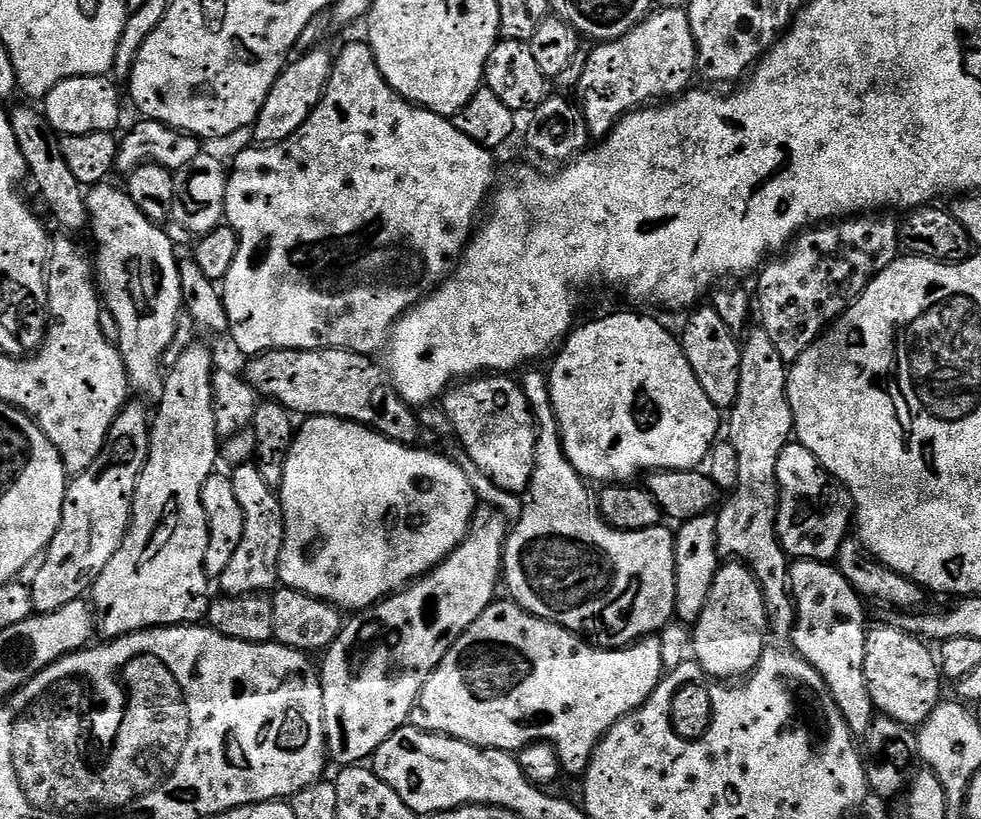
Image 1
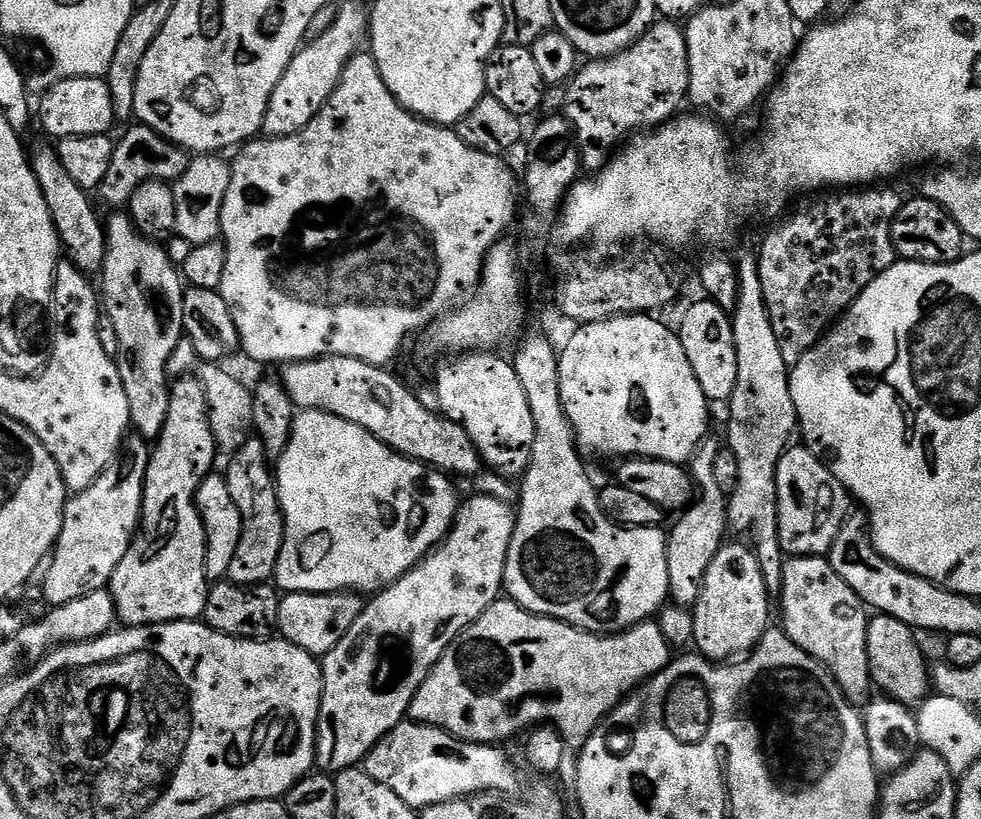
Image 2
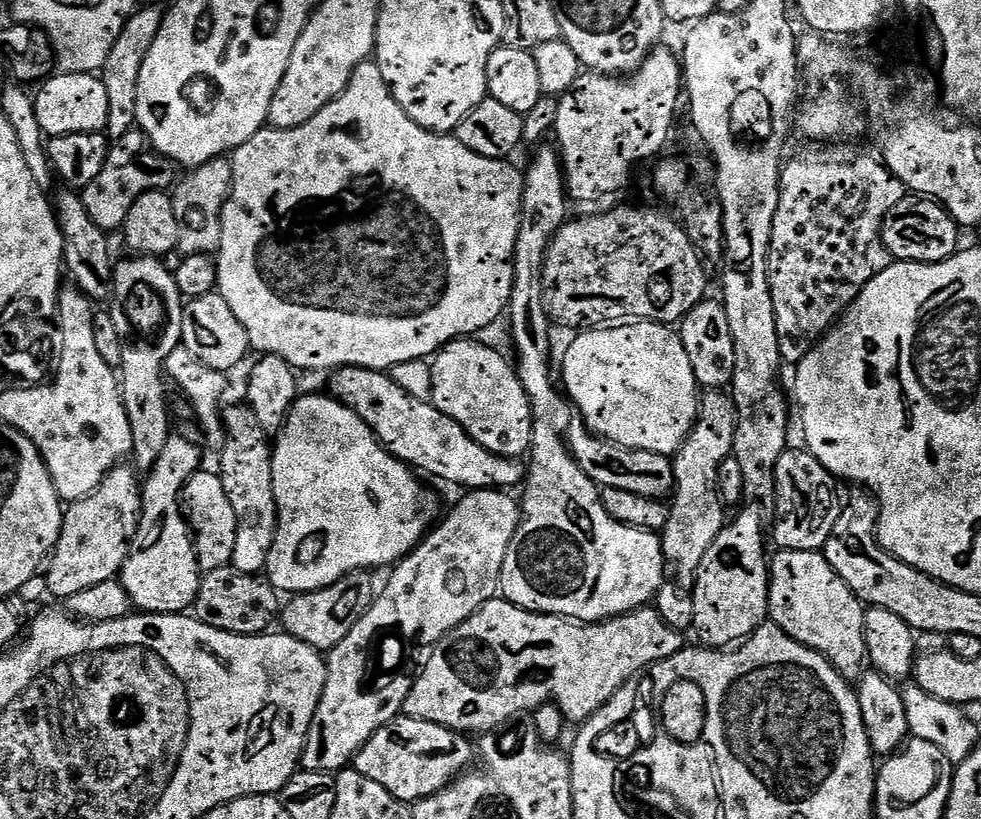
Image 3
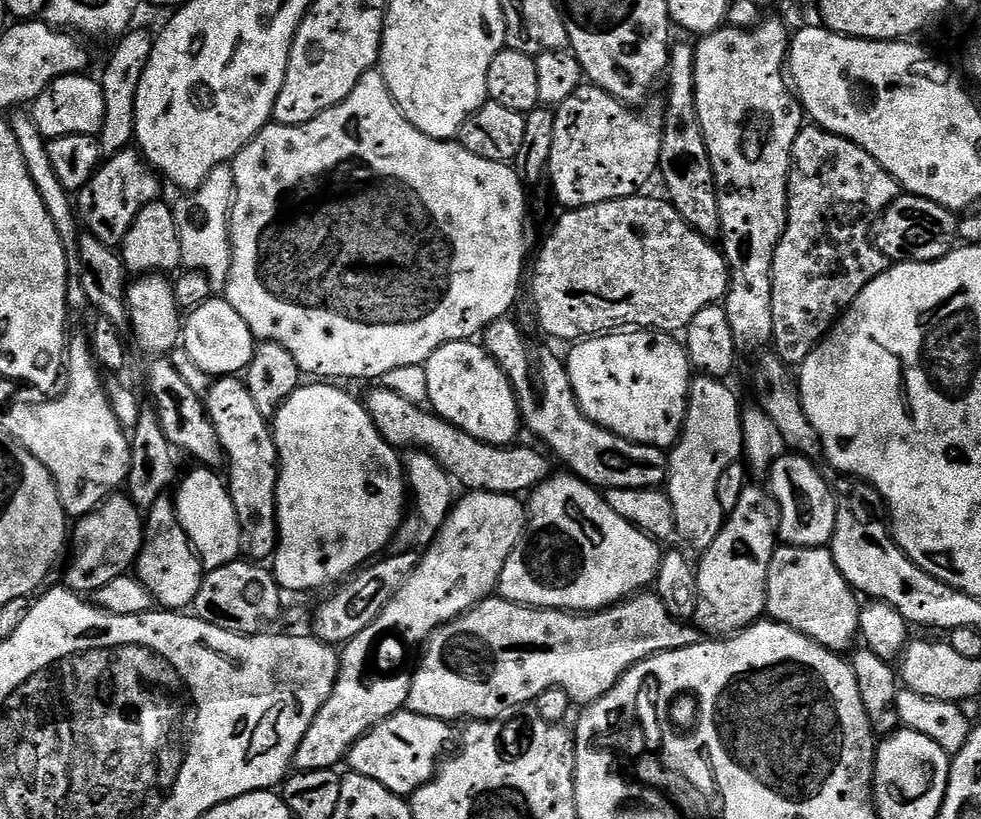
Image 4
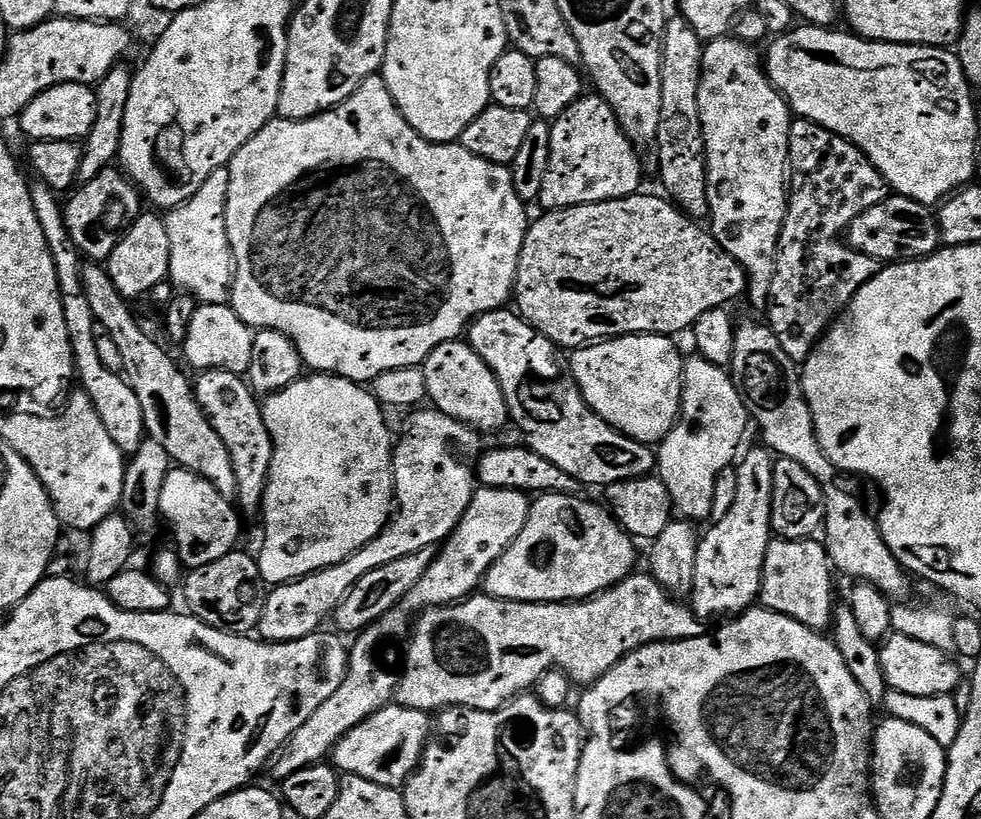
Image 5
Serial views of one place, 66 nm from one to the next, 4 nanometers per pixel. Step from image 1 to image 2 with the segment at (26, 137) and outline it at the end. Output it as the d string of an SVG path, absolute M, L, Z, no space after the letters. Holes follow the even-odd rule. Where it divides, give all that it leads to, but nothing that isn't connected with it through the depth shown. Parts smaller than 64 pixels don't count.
M44 140L38 141L30 148L30 159L34 174L38 178L38 186L42 186L42 198L46 198L46 206L56 227L63 255L71 260L74 266L78 266L78 270L82 270L85 276L95 277L95 272L96 275L103 273L108 249L105 221L102 216L100 220L99 214L96 213L96 208L88 197L91 195L82 186L78 186L78 182L70 178L66 166L62 166L62 158L58 158L56 153L56 144Z

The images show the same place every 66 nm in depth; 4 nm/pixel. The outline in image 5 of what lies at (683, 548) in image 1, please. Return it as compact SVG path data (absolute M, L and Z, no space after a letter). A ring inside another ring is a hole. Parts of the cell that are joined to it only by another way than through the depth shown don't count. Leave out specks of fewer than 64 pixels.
M698 354L693 355L693 360L685 359L684 392L680 395L680 419L672 427L672 433L660 441L656 458L659 478L670 490L673 509L683 519L701 522L700 520L707 521L711 517L714 506L714 482L718 482L718 474L722 474L722 470L733 467L741 451L740 443L744 440L744 431L747 430L748 424L750 428L748 411L734 386L731 375L718 365L706 362Z

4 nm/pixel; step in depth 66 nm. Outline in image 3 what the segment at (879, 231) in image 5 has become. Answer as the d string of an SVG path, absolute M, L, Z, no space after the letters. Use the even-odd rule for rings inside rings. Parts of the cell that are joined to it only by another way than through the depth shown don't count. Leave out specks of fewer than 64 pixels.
M908 194L902 202L898 202L898 206L894 206L894 210L890 210L890 214L886 214L884 229L880 237L888 253L892 255L893 261L906 264L937 264L956 255L961 247L960 235L962 235L960 225L938 201L929 200L927 196Z

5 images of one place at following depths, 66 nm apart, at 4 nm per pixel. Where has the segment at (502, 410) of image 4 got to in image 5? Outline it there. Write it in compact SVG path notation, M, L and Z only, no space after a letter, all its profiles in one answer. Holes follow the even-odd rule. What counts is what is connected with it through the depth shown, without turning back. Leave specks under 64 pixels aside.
M463 339L451 340L431 352L422 365L431 407L481 433L496 432L510 417L498 378Z

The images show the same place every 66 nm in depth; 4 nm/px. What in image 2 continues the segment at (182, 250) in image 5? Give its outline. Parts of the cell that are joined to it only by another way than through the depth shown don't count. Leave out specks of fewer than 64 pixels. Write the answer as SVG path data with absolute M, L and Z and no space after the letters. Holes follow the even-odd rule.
M196 154L192 156L186 174L172 184L174 214L176 215L175 235L185 240L185 245L205 244L220 236L222 206L226 203L226 190L230 190L231 163L220 154Z

